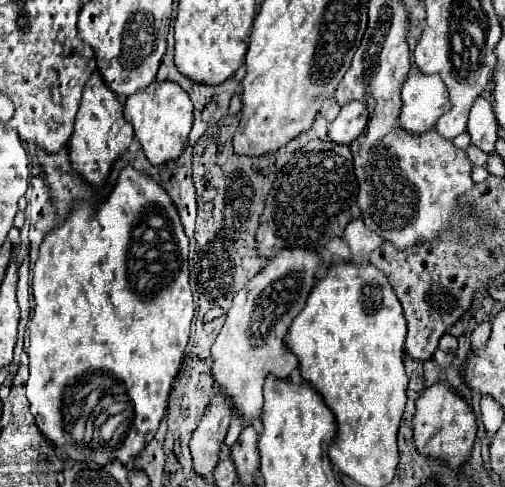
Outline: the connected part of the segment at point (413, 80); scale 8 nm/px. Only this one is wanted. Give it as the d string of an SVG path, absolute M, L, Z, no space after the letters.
M413 74L401 90L401 114L397 126L413 136L431 130L437 118L449 110L451 102L443 80L437 74Z

